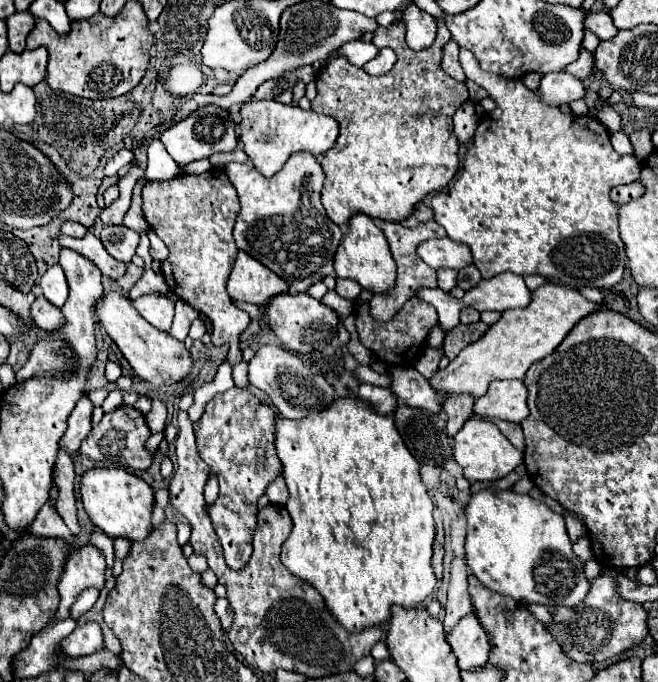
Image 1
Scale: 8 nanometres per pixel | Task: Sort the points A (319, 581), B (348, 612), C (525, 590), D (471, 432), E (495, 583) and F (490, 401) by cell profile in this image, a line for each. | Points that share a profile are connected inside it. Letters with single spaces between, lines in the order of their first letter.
A B
C E
D
F

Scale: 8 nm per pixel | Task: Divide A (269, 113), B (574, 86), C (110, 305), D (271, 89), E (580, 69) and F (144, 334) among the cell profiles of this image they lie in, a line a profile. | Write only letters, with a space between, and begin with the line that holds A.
A
B
C F
D
E

